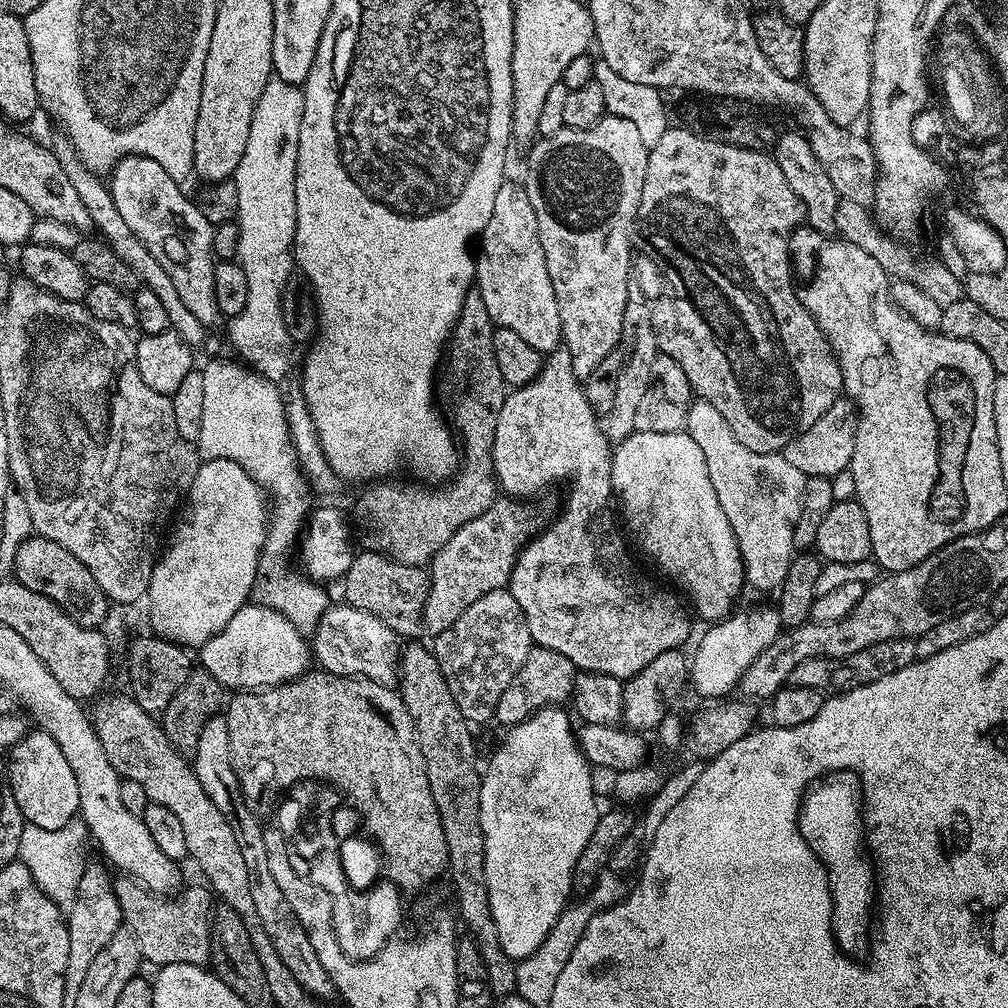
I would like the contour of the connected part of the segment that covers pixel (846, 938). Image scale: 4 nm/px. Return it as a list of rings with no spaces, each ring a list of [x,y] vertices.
[[[833,772],[813,783],[800,802],[799,822],[809,853],[819,861],[827,875],[828,872],[832,875],[826,880],[826,888],[836,892],[836,905],[830,908],[830,927],[836,945],[849,958],[867,957],[870,952],[868,927],[874,924],[878,879],[864,853],[866,825],[859,778],[852,772]]]

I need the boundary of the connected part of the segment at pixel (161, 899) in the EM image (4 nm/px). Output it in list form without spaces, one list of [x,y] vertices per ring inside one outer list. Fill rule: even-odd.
[[[120,878],[114,887],[120,915],[127,931],[140,947],[140,955],[155,966],[166,964],[207,965],[212,959],[211,944],[214,907],[207,887],[185,887],[175,898],[149,892],[143,884],[131,878]]]

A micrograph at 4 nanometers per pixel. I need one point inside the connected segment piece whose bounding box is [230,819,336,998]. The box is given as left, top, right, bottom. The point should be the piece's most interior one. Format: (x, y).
(287, 935)

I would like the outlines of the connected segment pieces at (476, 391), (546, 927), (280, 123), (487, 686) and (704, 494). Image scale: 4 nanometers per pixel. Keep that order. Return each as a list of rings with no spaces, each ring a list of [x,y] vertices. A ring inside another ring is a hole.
[[[469,290],[456,319],[456,325],[452,328],[452,334],[446,341],[446,368],[448,364],[448,376],[456,387],[456,405],[452,408],[450,420],[458,437],[458,467],[451,479],[436,486],[433,492],[423,492],[416,484],[403,484],[402,481],[396,480],[400,478],[381,478],[369,483],[365,487],[368,489],[357,498],[356,505],[352,508],[352,516],[350,512],[355,535],[356,532],[360,535],[360,540],[364,543],[361,545],[367,551],[380,552],[394,562],[419,568],[432,561],[434,554],[438,554],[438,550],[442,550],[442,546],[446,546],[446,542],[450,542],[450,538],[455,532],[462,530],[466,522],[478,518],[478,514],[486,514],[486,510],[490,510],[490,506],[496,503],[498,485],[494,474],[492,451],[494,430],[498,430],[498,414],[502,410],[502,402],[506,395],[502,370],[498,370],[498,362],[494,359],[496,329],[486,310],[486,302],[482,302],[482,294],[479,290]]]
[[[560,706],[543,708],[542,710],[538,710],[536,713],[534,713],[534,715],[532,715],[530,718],[523,720],[522,723],[511,725],[509,732],[512,733],[509,734],[508,741],[506,741],[505,744],[493,754],[492,761],[490,761],[488,764],[488,769],[486,767],[483,769],[482,779],[480,782],[480,821],[482,822],[482,830],[484,831],[484,869],[486,870],[486,890],[488,891],[488,897],[490,898],[490,914],[492,915],[494,926],[498,930],[498,942],[502,946],[504,953],[507,954],[514,962],[525,960],[527,956],[534,954],[534,950],[538,950],[538,946],[542,946],[542,942],[546,942],[546,934],[550,934],[550,930],[554,926],[554,922],[558,922],[558,918],[560,915],[562,915],[565,908],[568,907],[570,903],[570,897],[568,897],[568,895],[570,895],[572,892],[572,876],[575,877],[577,875],[576,863],[578,862],[578,858],[582,858],[582,850],[586,850],[586,842],[590,842],[590,834],[594,834],[594,826],[598,822],[598,818],[600,817],[601,813],[601,809],[599,807],[596,808],[598,797],[591,785],[593,765],[589,764],[588,759],[584,757],[584,751],[580,749],[578,736],[574,731],[574,724],[572,728],[573,717],[571,715],[568,717],[564,711],[565,709]]]
[[[279,78],[269,80],[254,106],[250,138],[246,138],[246,150],[234,177],[238,186],[235,222],[240,228],[235,259],[246,274],[246,310],[227,321],[228,340],[245,365],[275,382],[288,372],[290,341],[280,303],[284,284],[294,272],[296,163],[303,109],[304,94],[297,85]]]
[[[505,588],[478,598],[458,621],[437,633],[433,640],[435,660],[454,695],[455,705],[464,720],[473,725],[493,719],[499,698],[534,647],[526,616],[512,592]]]
[[[685,430],[682,432],[675,432],[674,434],[650,434],[649,432],[635,431],[632,433],[631,436],[627,436],[627,438],[625,438],[625,440],[621,444],[615,445],[615,448],[612,454],[612,491],[618,497],[619,511],[620,511],[620,508],[622,511],[624,511],[624,520],[622,516],[622,524],[623,524],[623,527],[626,529],[626,532],[627,532],[626,527],[628,527],[629,533],[627,532],[627,535],[629,537],[631,537],[630,535],[632,535],[633,538],[636,539],[637,546],[640,547],[641,550],[644,551],[645,554],[648,555],[649,558],[652,559],[653,562],[656,563],[657,566],[660,567],[661,570],[664,571],[665,574],[668,575],[669,578],[672,579],[673,582],[677,584],[677,586],[675,585],[675,587],[679,589],[679,591],[683,593],[685,597],[687,597],[686,595],[688,595],[689,598],[692,599],[693,605],[691,604],[691,607],[694,609],[694,612],[695,612],[694,607],[696,607],[697,614],[700,615],[702,619],[708,620],[704,622],[719,622],[723,620],[725,616],[729,615],[729,613],[731,613],[733,609],[737,607],[736,599],[739,598],[740,591],[742,590],[745,591],[745,588],[746,588],[746,581],[744,578],[744,563],[742,562],[742,558],[740,557],[740,551],[738,550],[738,542],[734,538],[734,530],[730,528],[730,521],[729,519],[726,518],[726,513],[725,511],[722,510],[721,503],[718,502],[718,494],[714,494],[714,486],[710,482],[710,470],[706,470],[706,458],[702,455],[702,450],[701,448],[698,447],[698,442],[694,442],[694,438],[690,438],[690,434],[688,433],[688,431]]]

